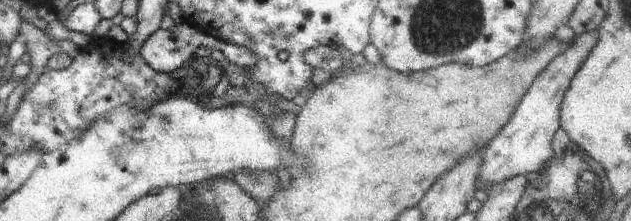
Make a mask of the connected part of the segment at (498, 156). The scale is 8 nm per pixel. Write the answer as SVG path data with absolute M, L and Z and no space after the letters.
M597 29L577 36L535 77L533 84L521 97L507 124L498 130L498 133L485 147L485 152L481 156L481 170L477 174L477 189L487 192L491 184L503 182L517 174L534 175L543 168L543 164L549 158L553 157L554 150L551 142L557 130L560 129L560 106L564 94L575 73L581 68L589 56L589 52L597 44L597 40L599 40Z

